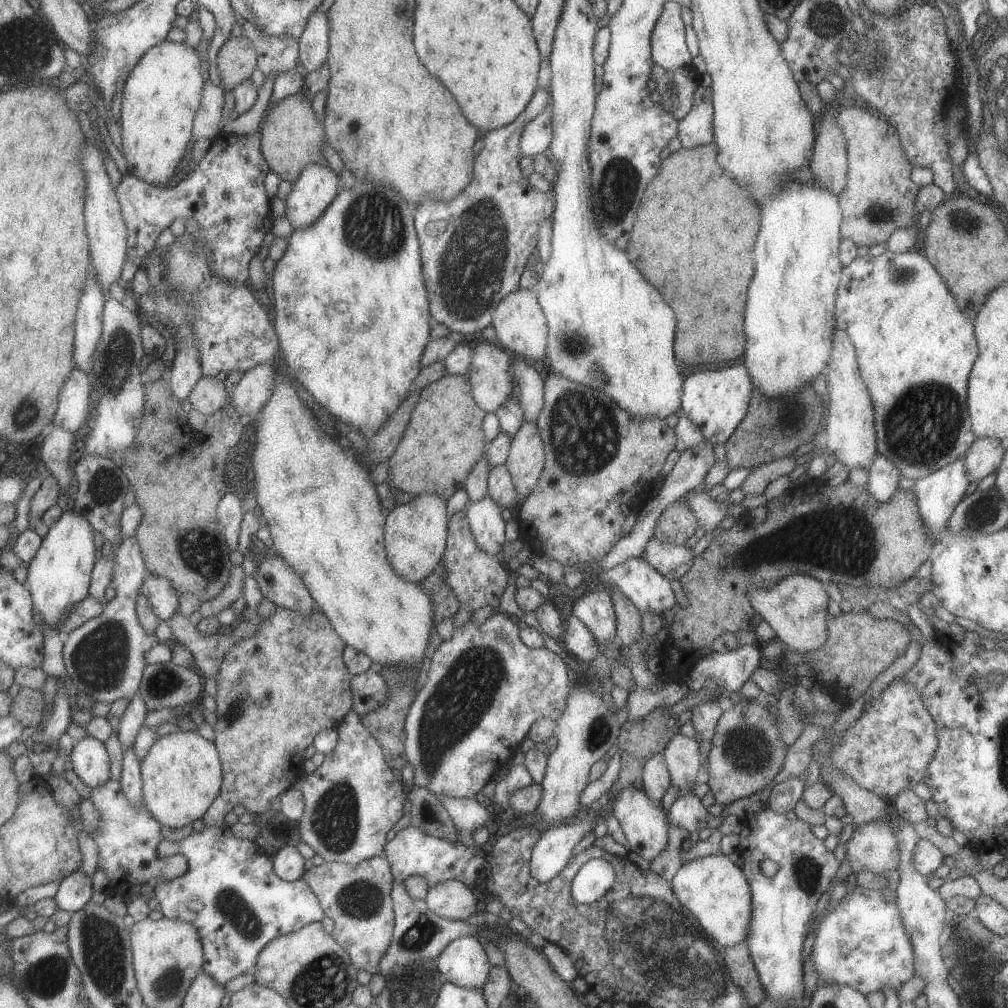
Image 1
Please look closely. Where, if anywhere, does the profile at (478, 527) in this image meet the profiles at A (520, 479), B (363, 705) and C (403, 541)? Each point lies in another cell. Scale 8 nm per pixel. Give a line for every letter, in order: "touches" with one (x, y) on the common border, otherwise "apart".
A: apart
B: apart
C: apart

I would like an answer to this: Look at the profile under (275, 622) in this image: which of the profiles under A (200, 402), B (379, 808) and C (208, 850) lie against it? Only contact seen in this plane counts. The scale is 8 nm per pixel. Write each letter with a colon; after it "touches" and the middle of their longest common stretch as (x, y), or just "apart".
A: apart
B: touches (342, 718)
C: touches (214, 826)

